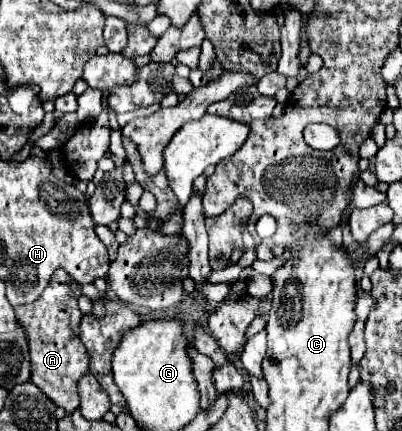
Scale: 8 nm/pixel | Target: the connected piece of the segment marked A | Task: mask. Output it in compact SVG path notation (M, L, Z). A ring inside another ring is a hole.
M57 269L50 279L44 293L30 305L20 305L16 317L26 329L28 347L32 355L32 383L42 389L58 407L64 407L66 413L72 413L78 407L78 379L88 373L88 351L84 349L78 327L80 327L80 309L78 299L82 291L63 269ZM44 303L62 303L62 305L44 305Z

